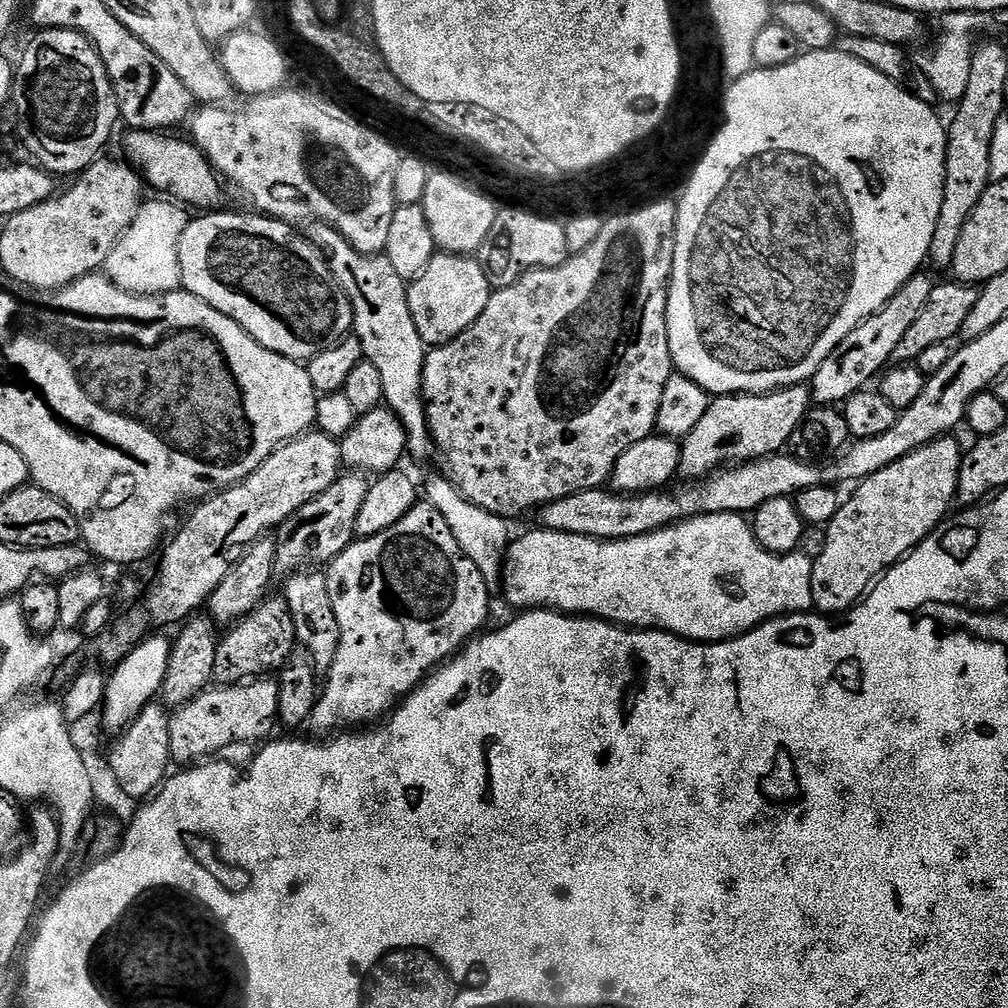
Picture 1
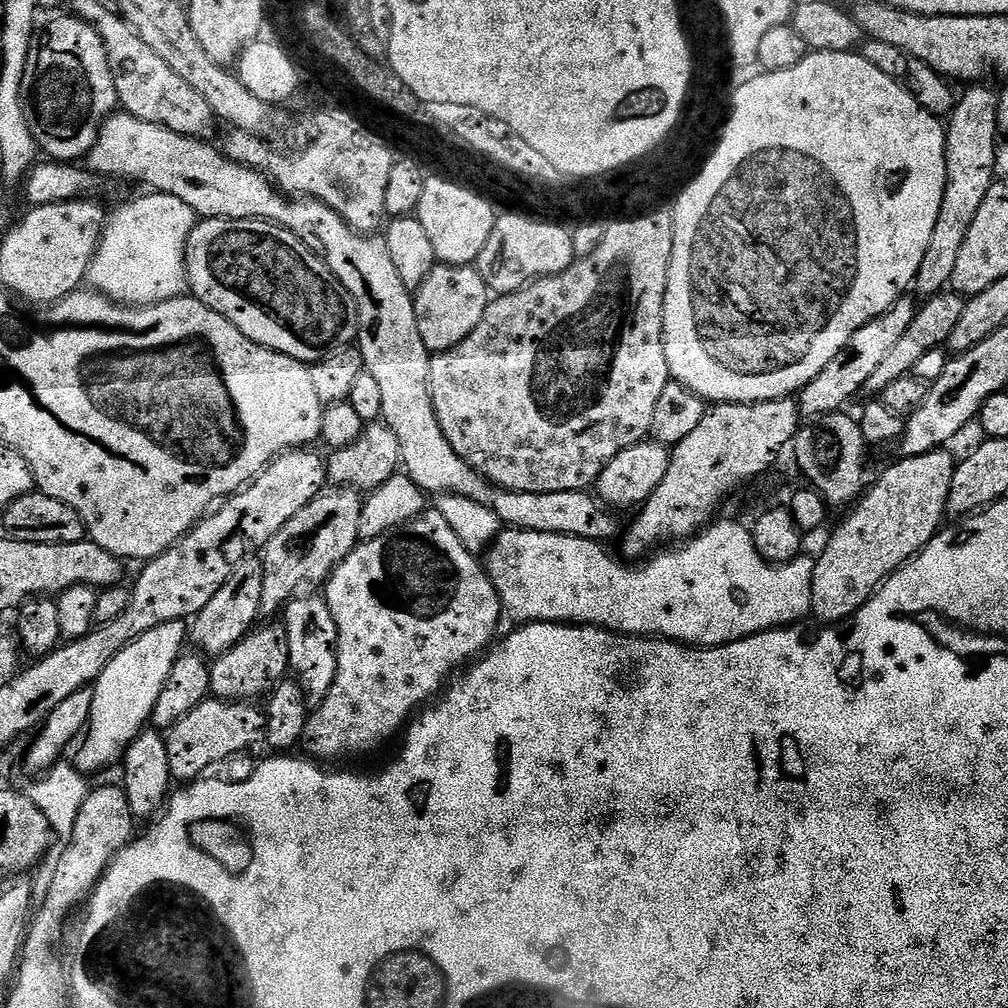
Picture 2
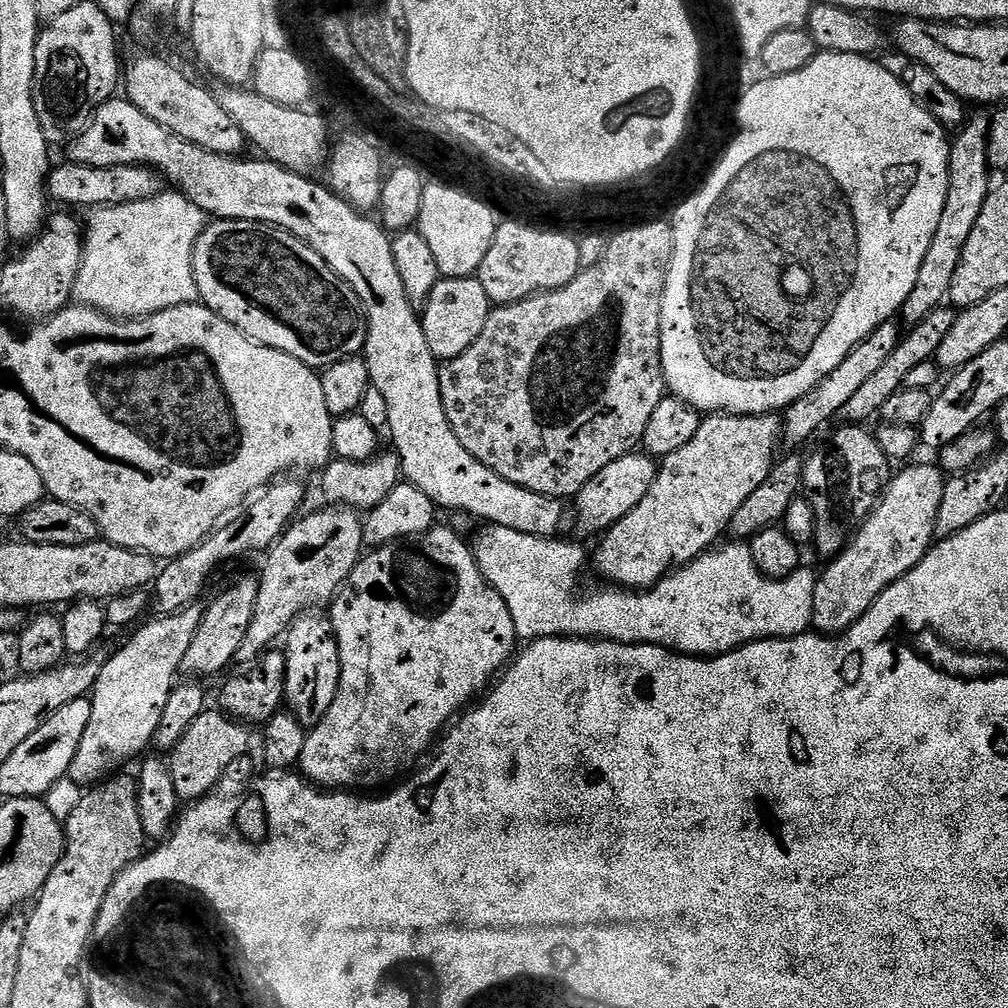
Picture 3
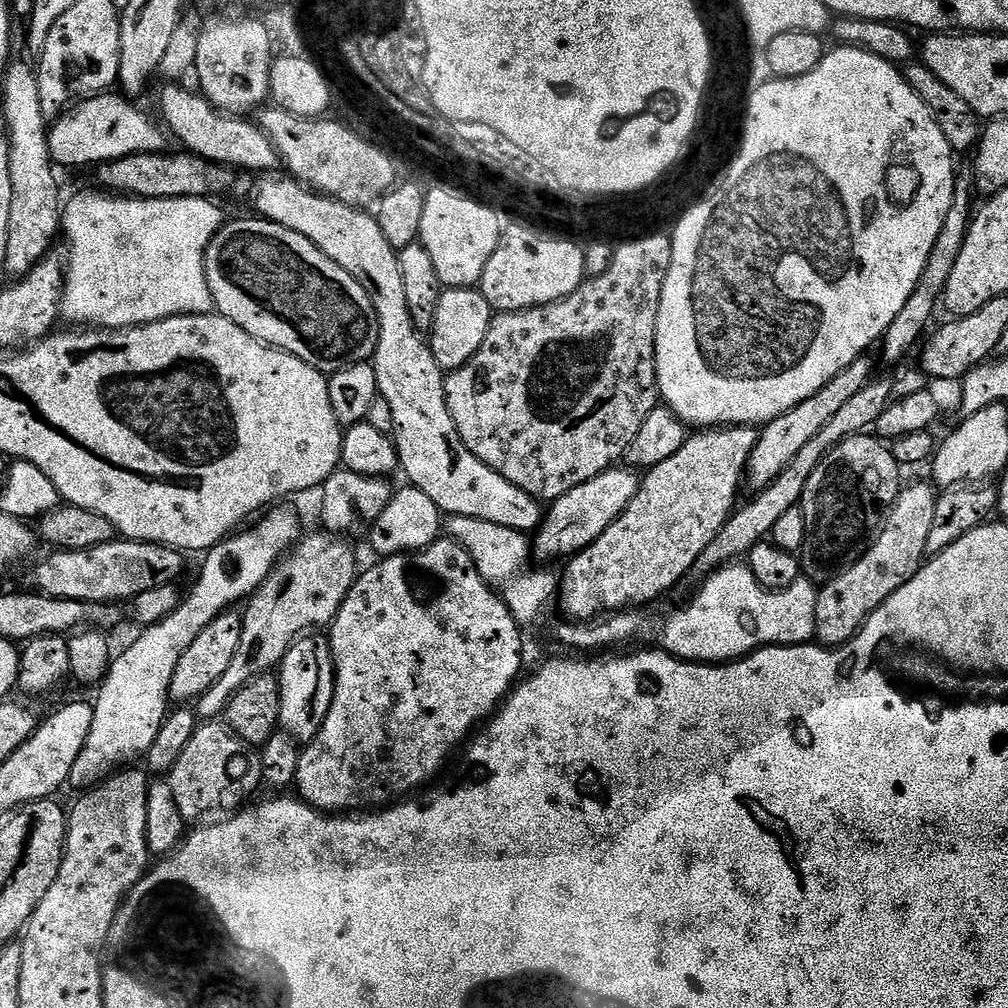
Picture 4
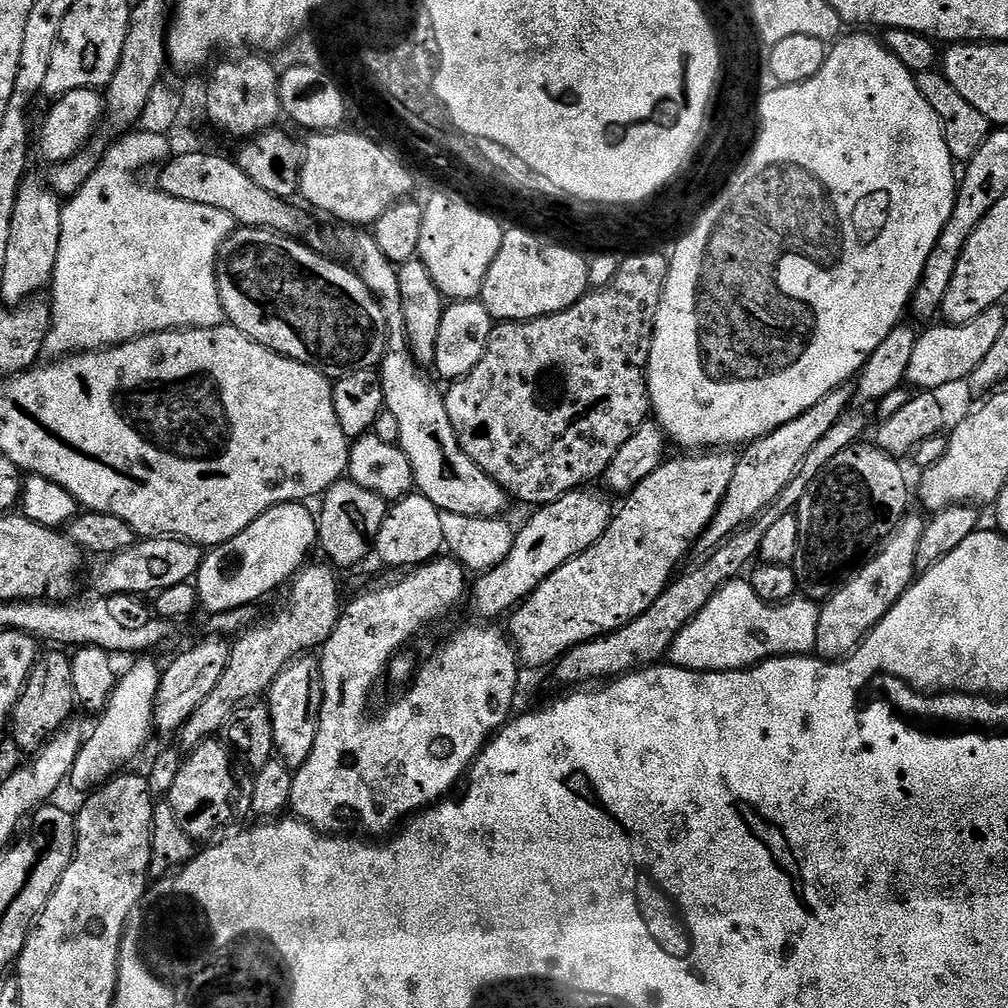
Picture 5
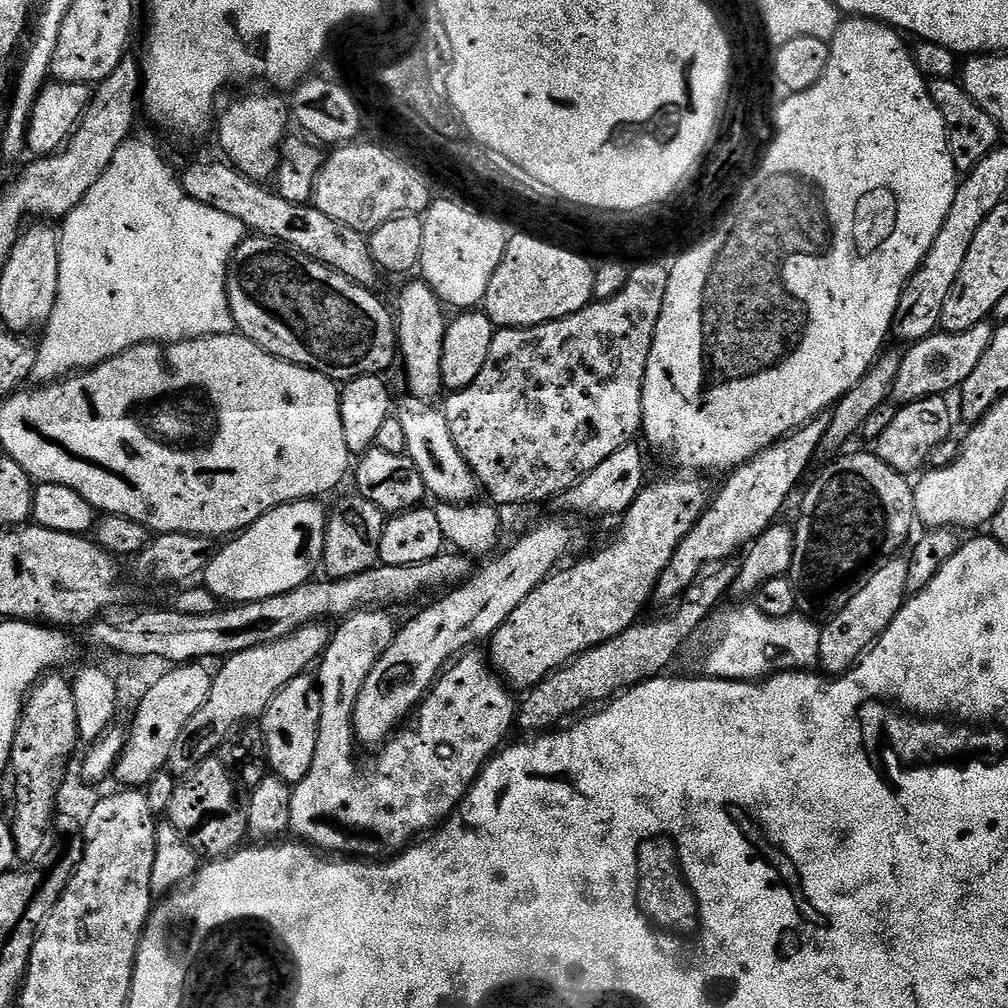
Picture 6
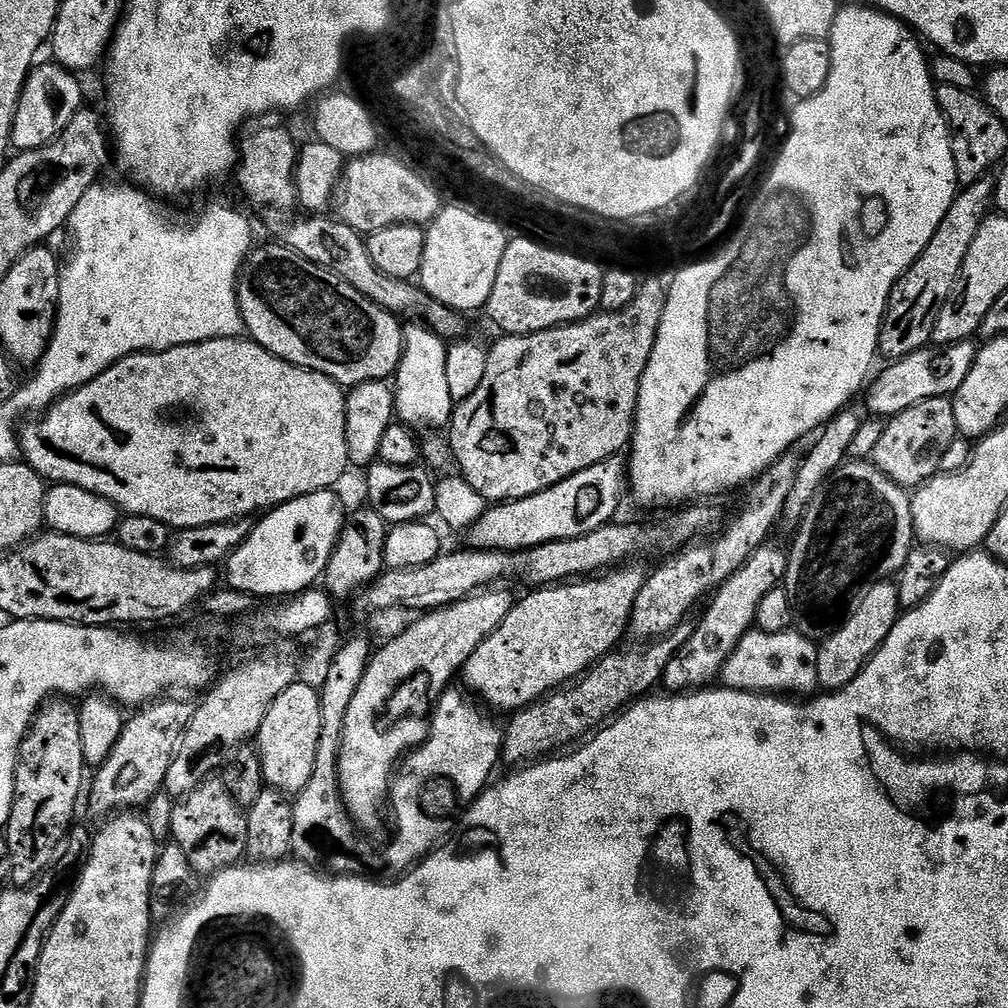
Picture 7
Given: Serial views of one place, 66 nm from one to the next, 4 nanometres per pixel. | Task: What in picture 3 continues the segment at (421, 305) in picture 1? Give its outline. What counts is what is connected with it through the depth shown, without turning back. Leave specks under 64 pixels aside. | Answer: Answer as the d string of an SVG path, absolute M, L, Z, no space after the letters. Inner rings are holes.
M476 276L466 278L441 278L430 294L427 304L423 305L420 324L426 334L426 343L435 354L437 361L443 362L458 358L458 354L470 350L486 326L486 318L492 313L494 305L488 299L482 282Z

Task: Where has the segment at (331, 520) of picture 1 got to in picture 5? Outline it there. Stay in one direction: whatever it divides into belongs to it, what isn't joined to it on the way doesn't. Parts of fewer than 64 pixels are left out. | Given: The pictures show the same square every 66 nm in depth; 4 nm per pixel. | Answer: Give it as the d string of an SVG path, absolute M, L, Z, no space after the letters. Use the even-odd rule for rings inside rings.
M312 562L301 568L287 589L288 601L284 609L273 620L249 628L231 645L232 653L222 678L218 678L218 686L210 690L206 702L202 702L202 706L190 714L178 733L179 747L185 753L193 752L198 745L213 739L236 708L263 697L293 660L319 649L328 641L330 634L334 634L334 626L342 615L340 580L336 577L337 569L324 564Z

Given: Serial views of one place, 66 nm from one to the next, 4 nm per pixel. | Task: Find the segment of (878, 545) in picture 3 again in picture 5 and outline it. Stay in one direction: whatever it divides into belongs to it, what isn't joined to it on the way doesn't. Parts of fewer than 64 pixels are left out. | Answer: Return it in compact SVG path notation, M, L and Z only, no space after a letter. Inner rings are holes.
M905 516L904 521L896 528L896 533L884 543L873 560L868 561L820 604L818 638L814 649L815 655L820 659L838 661L852 655L856 647L872 633L874 626L878 626L878 622L882 622L882 618L890 614L898 598L906 594L918 575L918 538L922 538L926 523L925 517L920 516Z

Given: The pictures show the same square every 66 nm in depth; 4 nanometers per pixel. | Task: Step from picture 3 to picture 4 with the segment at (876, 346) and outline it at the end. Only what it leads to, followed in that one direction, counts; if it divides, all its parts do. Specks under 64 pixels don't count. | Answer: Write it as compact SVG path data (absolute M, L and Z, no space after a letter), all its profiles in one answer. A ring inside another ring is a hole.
M868 354L859 356L854 362L850 362L850 366L846 366L846 370L842 370L842 374L830 378L830 382L826 382L826 386L822 386L822 390L818 390L818 394L806 398L806 402L798 402L798 406L794 406L794 410L786 410L786 414L763 425L759 431L760 438L754 448L754 454L750 456L748 463L747 487L759 490L770 486L774 482L774 478L778 478L778 474L782 474L782 470L790 462L794 462L794 458L798 458L798 454L808 445L810 438L814 438L814 434L818 434L818 430L823 430L826 422L834 419L834 414L838 414L841 406L849 398L855 398L874 379L875 372L872 371L875 370L876 364L870 357L871 355Z

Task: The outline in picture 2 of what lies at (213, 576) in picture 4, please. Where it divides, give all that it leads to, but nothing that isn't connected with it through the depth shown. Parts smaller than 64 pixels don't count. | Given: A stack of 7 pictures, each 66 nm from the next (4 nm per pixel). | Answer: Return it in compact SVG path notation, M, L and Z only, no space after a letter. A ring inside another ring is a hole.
M185 621L166 622L154 630L146 630L146 634L142 634L142 638L127 644L116 655L114 662L110 662L110 666L106 666L106 670L102 670L102 674L96 679L92 688L92 713L86 729L88 741L81 746L80 753L74 760L74 767L77 771L83 774L91 774L90 772L99 774L123 761L124 755L128 753L128 748L140 737L140 733L145 731L146 725L151 721L152 713L156 711L160 701L162 690L166 686L178 658L185 651L184 640L186 644Z

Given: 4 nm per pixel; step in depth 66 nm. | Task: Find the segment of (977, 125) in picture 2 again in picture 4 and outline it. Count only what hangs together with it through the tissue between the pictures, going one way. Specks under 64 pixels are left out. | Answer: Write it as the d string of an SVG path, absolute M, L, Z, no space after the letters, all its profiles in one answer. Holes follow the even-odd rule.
M968 174L957 175L954 202L950 206L950 214L946 214L946 222L942 222L942 234L938 234L938 242L934 242L934 250L930 250L930 258L926 258L926 270L922 270L922 278L918 278L918 286L914 286L914 294L910 294L906 306L902 306L902 310L894 318L894 322L890 322L890 330L886 330L884 339L879 345L886 363L902 363L911 354L912 347L916 343L917 347L925 339L926 333L929 331L928 323L931 322L936 308L938 312L941 307L946 282L954 270L954 262L958 262L958 254L962 254L962 242L966 242L968 225L971 224L974 215L972 196L974 197L973 177Z

